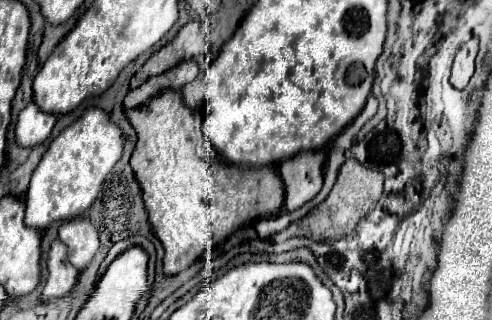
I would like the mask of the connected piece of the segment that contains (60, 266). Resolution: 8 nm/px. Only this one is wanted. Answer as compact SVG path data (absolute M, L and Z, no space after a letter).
M54 240L48 254L48 280L44 284L42 298L64 298L78 282L78 270L66 260L66 248L60 240Z

